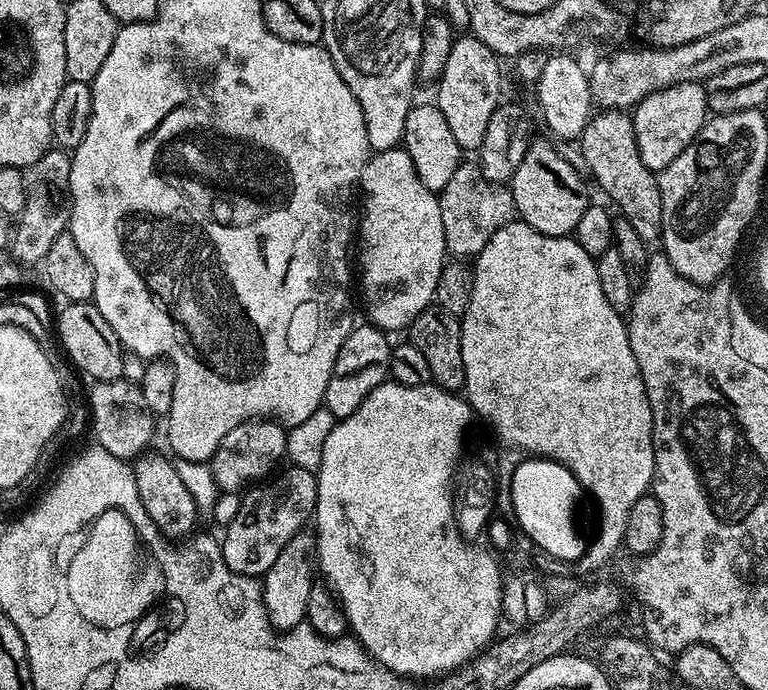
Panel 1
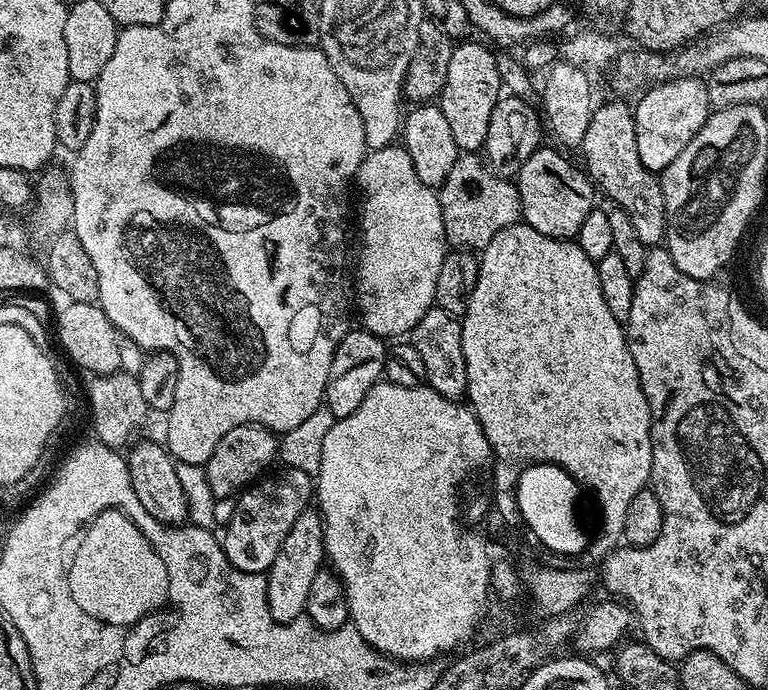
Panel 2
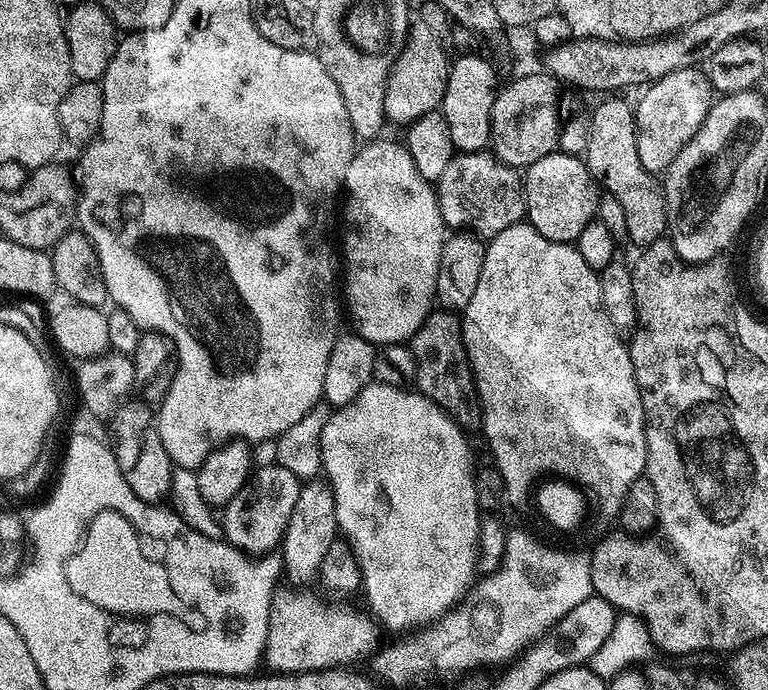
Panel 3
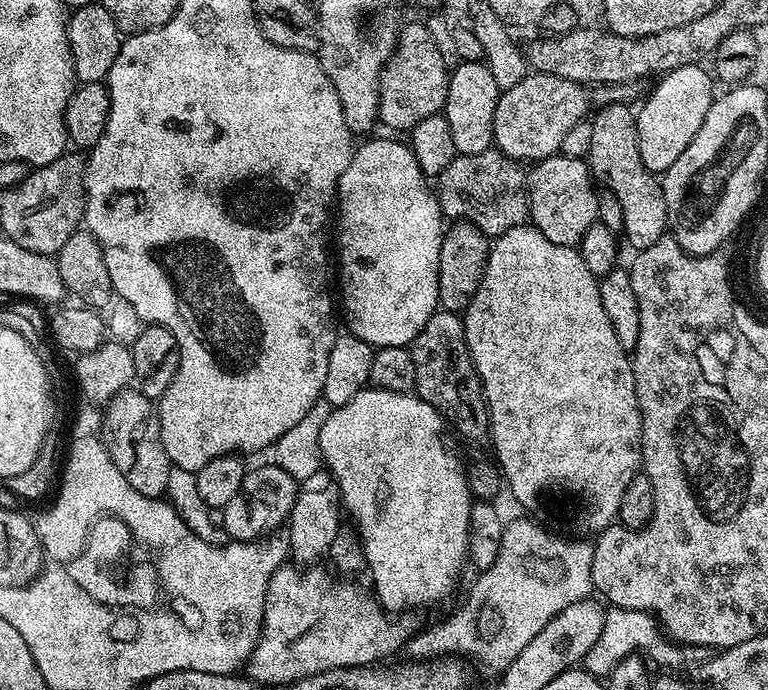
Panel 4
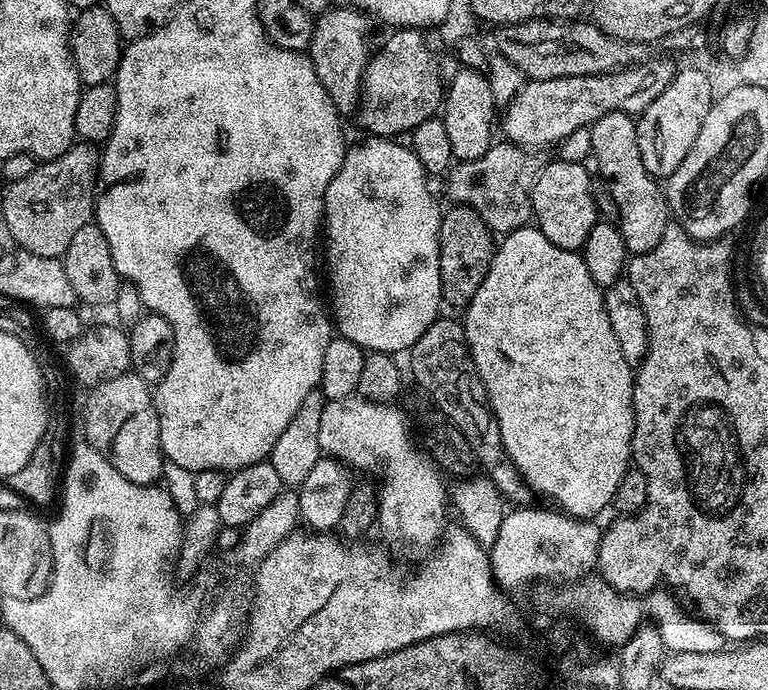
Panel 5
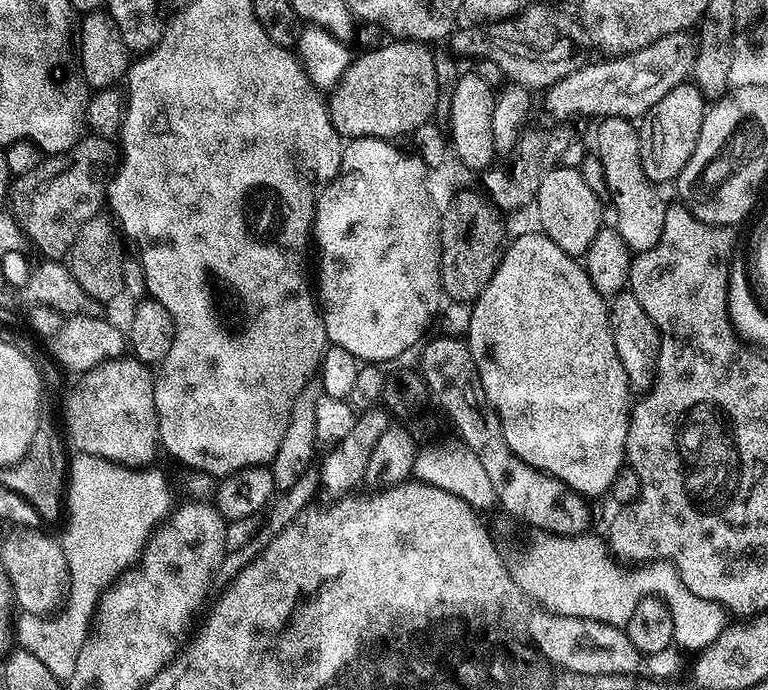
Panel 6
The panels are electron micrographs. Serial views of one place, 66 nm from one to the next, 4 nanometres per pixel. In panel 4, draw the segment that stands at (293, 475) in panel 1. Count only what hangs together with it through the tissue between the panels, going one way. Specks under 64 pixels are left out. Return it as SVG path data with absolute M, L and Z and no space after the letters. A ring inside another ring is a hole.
M268 462L261 468L249 467L242 478L242 486L238 486L238 494L234 494L234 498L230 498L230 502L222 510L222 526L232 540L259 541L275 529L272 527L279 520L280 523L287 521L292 513L297 491L297 480L286 474L286 470L282 470L275 462Z

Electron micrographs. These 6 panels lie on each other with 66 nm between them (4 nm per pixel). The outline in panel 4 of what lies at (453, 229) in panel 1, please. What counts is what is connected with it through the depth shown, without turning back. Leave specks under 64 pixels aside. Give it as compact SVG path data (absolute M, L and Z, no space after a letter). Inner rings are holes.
M499 150L469 156L457 154L434 184L441 213L449 221L478 226L478 230L482 230L489 238L498 237L511 228L521 227L529 219L529 215L528 197L522 194L526 172L520 168L523 167L517 161Z

